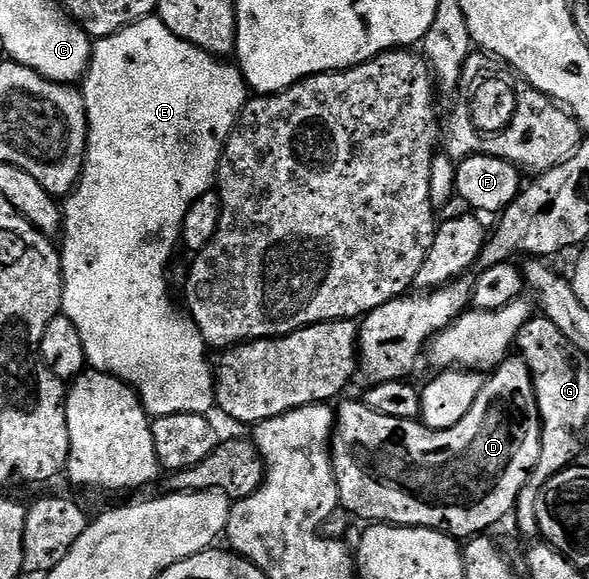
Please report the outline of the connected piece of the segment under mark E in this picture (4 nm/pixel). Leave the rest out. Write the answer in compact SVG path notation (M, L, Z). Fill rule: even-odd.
M157 16L141 18L123 26L111 38L100 38L93 43L90 51L90 66L80 82L84 108L86 109L86 145L82 159L82 174L74 191L65 199L61 207L62 229L60 231L60 253L62 255L62 309L61 313L80 332L80 340L84 344L87 363L103 374L110 374L121 382L126 382L142 399L142 407L146 413L159 418L173 414L205 414L211 413L216 406L214 397L214 371L212 358L209 358L208 347L204 336L200 336L200 328L170 299L170 290L166 287L166 269L170 266L170 257L174 254L174 245L179 245L182 237L184 216L188 216L188 208L200 200L200 196L211 193L215 189L218 176L218 161L226 147L226 141L234 131L238 117L248 101L248 87L242 78L242 71L237 65L225 66L206 50L196 48L184 40L180 40L166 27Z

